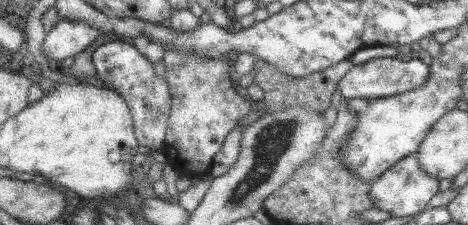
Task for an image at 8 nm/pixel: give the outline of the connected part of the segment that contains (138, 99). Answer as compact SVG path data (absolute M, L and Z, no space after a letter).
M118 40L98 45L91 52L91 62L96 71L96 79L116 91L126 101L135 142L150 151L162 149L171 98L166 81L152 71L153 64L134 45Z

